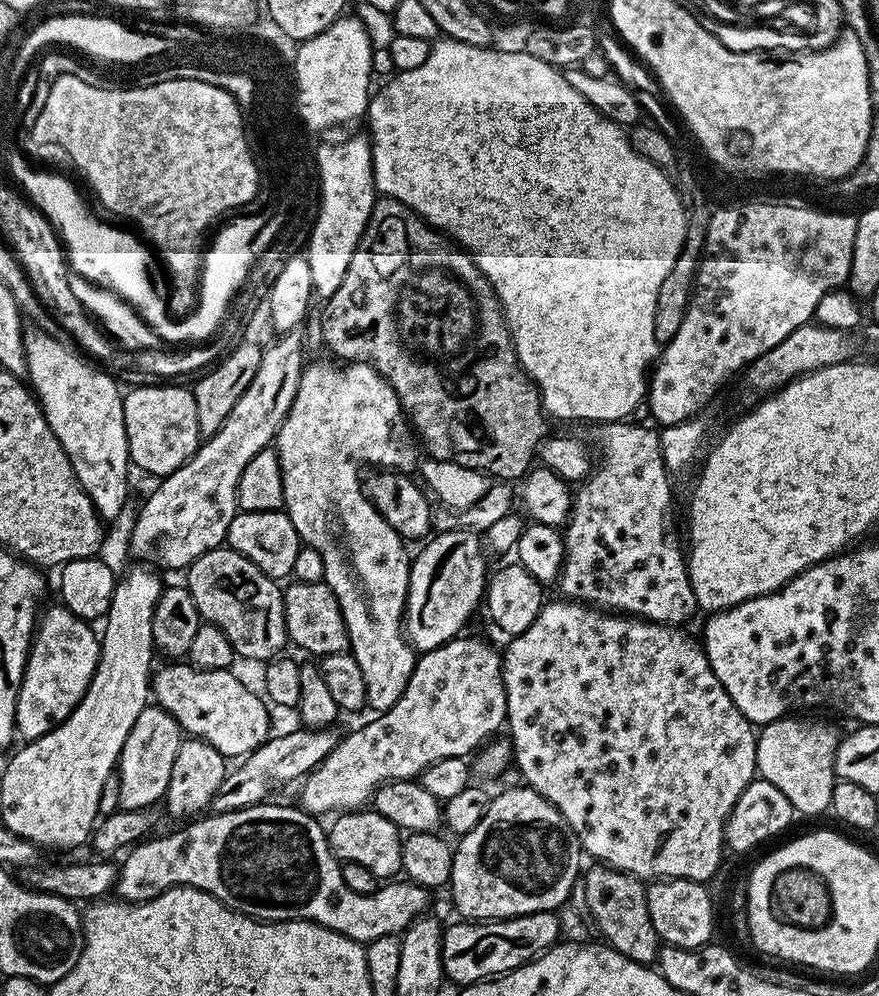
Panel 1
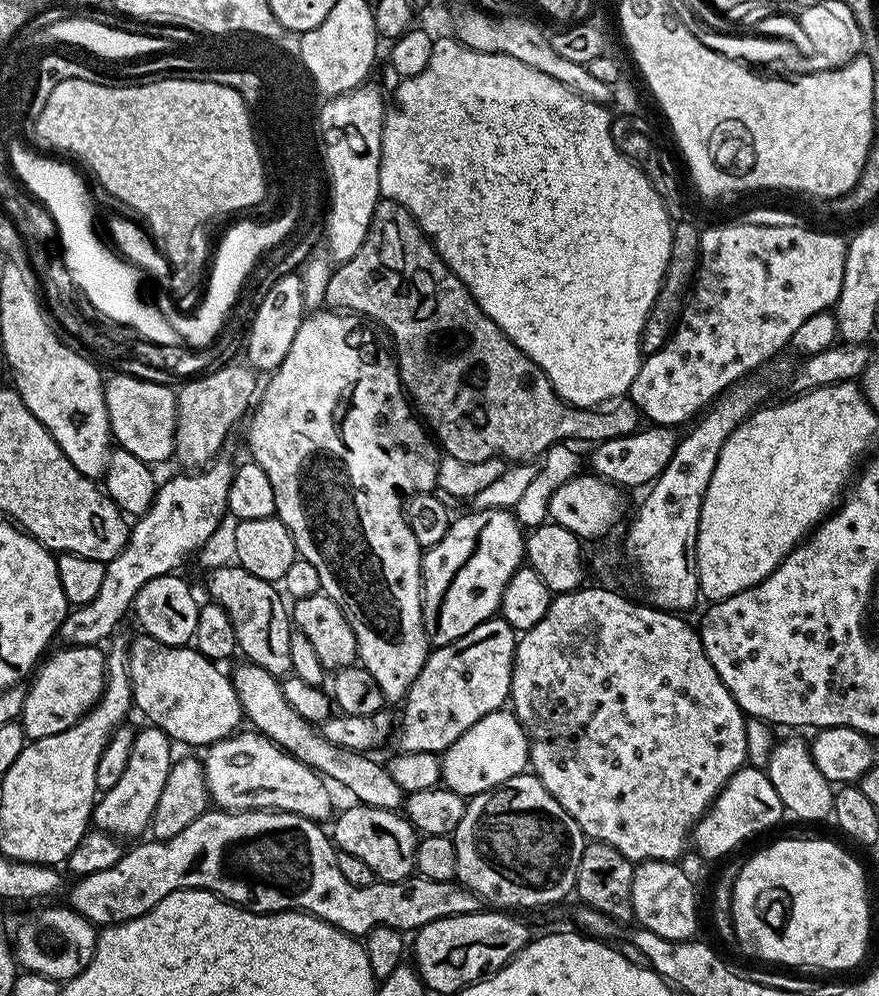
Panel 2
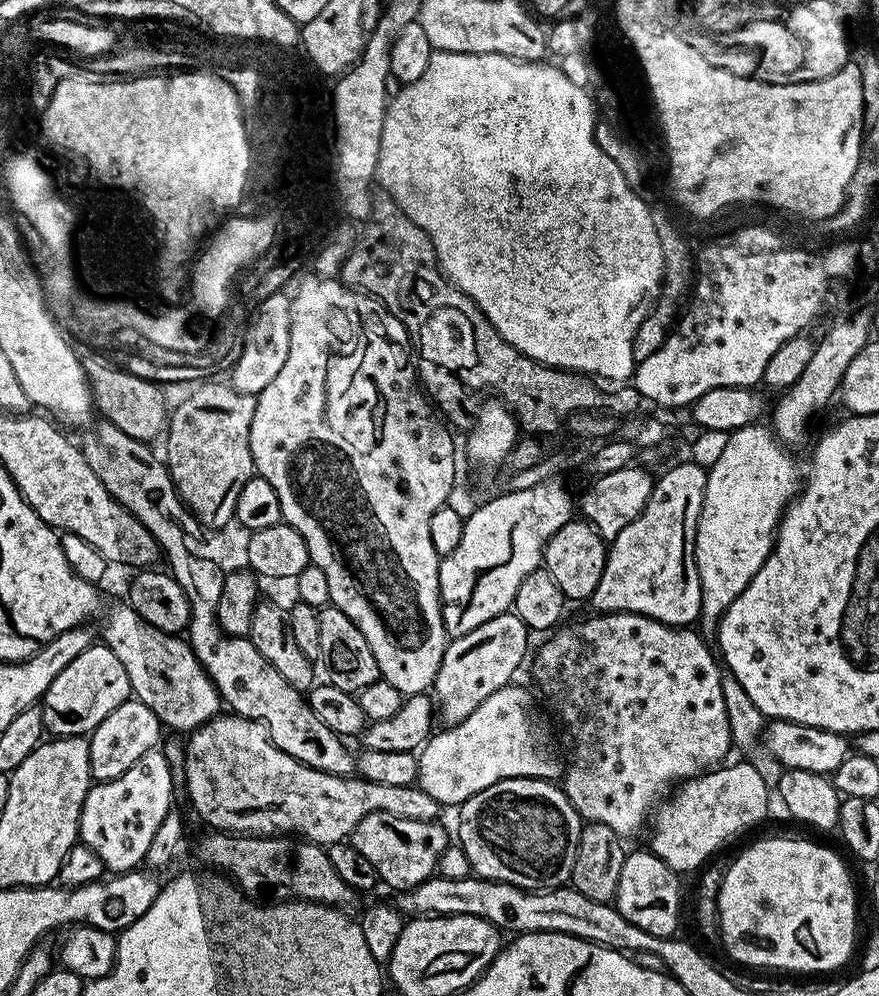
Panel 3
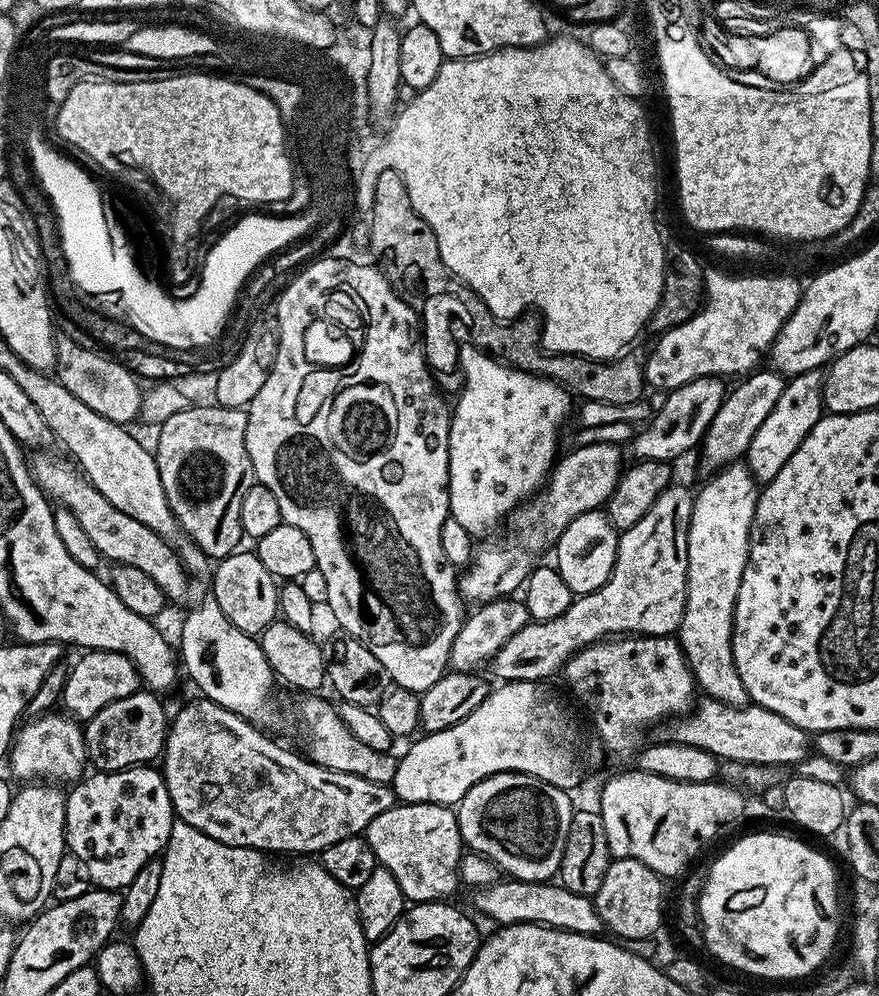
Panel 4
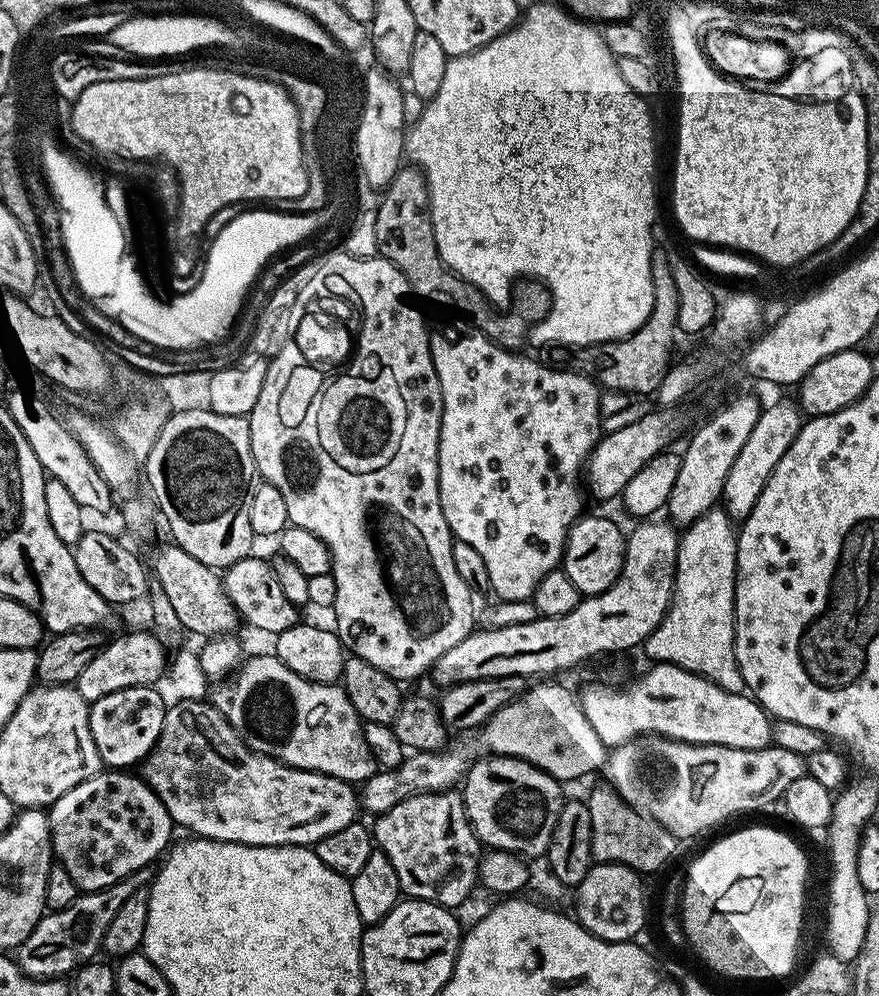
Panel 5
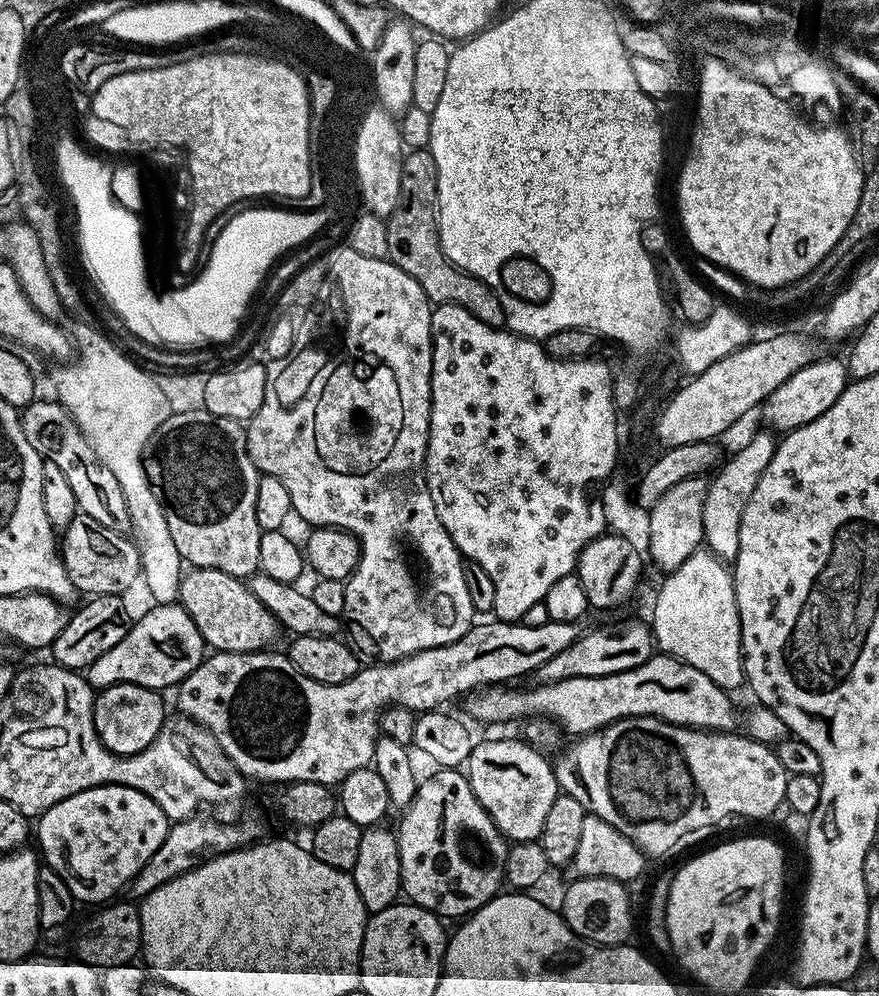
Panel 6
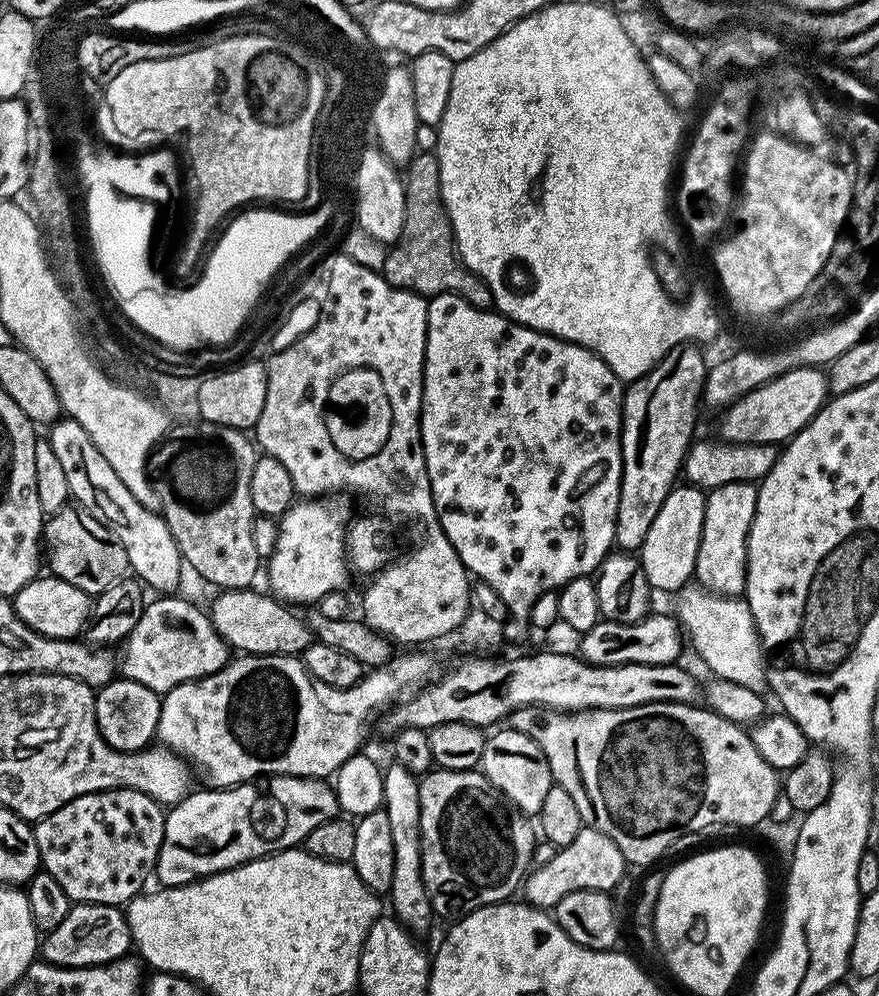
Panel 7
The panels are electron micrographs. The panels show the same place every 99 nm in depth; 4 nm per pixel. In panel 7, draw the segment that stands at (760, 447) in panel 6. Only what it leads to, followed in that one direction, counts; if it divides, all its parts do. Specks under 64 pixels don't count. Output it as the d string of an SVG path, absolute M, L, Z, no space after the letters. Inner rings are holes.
M755 483L727 484L711 489L704 505L706 514L702 522L702 538L698 546L694 580L701 588L718 596L739 597L744 591L748 565L748 535L756 509Z

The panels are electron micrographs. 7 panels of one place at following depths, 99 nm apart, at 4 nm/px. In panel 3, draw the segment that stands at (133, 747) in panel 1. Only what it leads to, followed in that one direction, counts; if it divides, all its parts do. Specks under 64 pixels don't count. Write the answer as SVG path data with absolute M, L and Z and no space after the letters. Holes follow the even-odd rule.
M160 750L142 754L126 774L113 780L93 783L80 811L79 843L90 846L109 873L139 869L158 826L173 811L172 768Z

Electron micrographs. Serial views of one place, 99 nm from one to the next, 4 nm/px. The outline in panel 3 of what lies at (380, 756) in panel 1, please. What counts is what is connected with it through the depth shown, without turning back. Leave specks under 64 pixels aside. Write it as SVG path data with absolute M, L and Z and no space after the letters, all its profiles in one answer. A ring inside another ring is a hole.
M509 610L490 618L490 622L482 622L478 630L455 637L444 649L434 685L439 719L441 716L448 726L460 724L474 714L474 710L478 710L478 706L482 706L482 702L494 694L494 690L509 687L514 672L526 654L528 636L530 630L525 623Z

